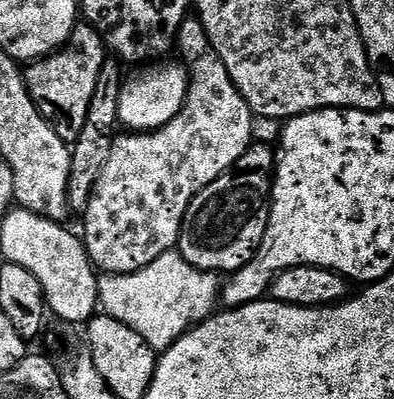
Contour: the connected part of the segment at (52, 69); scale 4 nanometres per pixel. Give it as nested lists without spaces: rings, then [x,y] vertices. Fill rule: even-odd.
[[[78,25],[73,35],[60,51],[54,51],[43,59],[24,68],[25,84],[39,109],[39,113],[52,125],[64,143],[72,144],[83,133],[83,121],[87,121],[87,109],[91,109],[91,93],[95,93],[95,81],[99,81],[99,69],[107,58],[105,43],[94,27]]]

